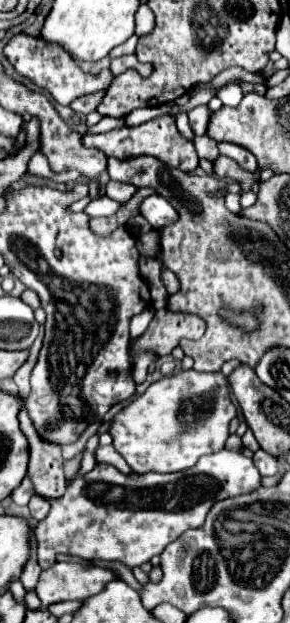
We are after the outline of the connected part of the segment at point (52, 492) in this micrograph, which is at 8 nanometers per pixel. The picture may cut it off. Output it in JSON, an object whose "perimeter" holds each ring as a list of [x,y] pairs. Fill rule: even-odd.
{"perimeter":[[[25,408],[19,412],[19,422],[21,422],[23,434],[27,436],[27,440],[31,444],[29,478],[33,482],[37,494],[47,500],[55,500],[55,498],[63,496],[67,490],[67,478],[63,474],[61,448],[57,444],[43,442],[37,436]]]}

